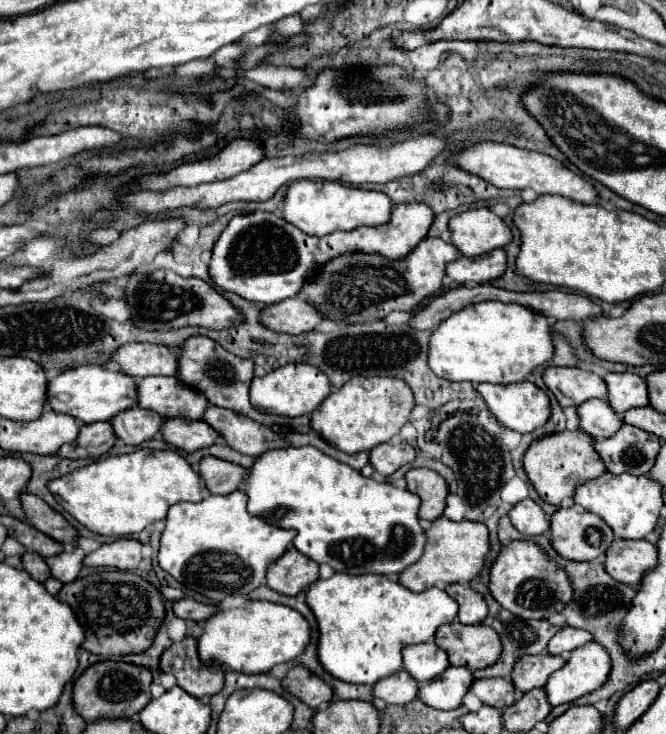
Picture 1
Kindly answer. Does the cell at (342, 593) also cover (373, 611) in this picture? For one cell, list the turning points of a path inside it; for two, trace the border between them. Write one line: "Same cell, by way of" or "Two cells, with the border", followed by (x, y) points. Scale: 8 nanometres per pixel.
Same cell, by way of (356, 601)

